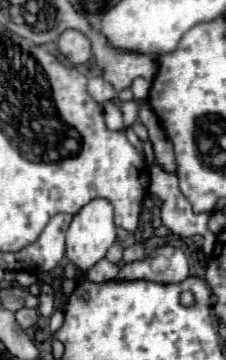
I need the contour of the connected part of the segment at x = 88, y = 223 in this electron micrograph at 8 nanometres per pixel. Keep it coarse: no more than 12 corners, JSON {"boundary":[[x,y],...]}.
{"boundary":[[92,199],[66,231],[66,255],[82,275],[116,241],[108,199]]}

